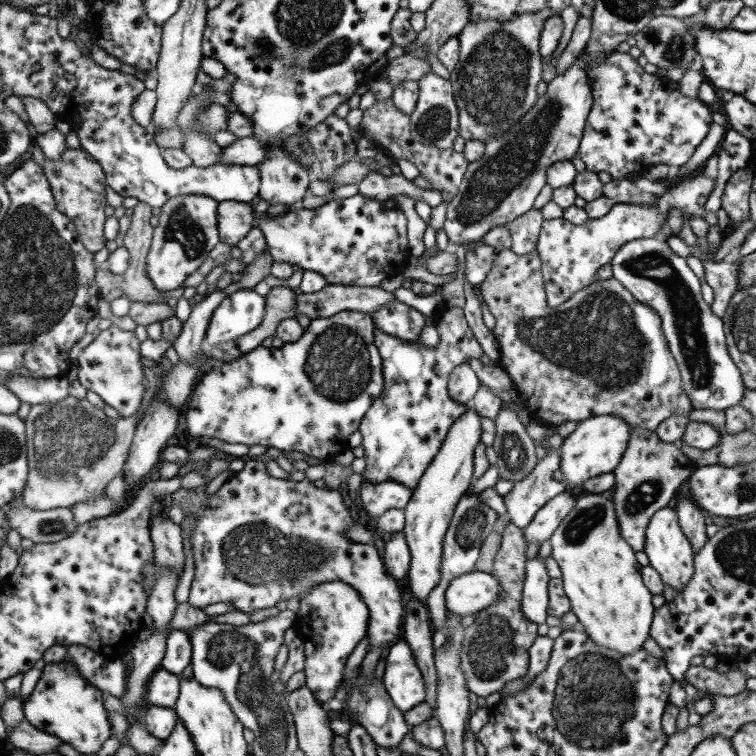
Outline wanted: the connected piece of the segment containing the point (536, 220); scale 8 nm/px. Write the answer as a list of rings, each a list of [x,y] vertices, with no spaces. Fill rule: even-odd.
[[[529,208],[525,214],[506,225],[509,232],[506,247],[517,256],[529,254],[536,247],[542,222],[543,218],[539,209]]]

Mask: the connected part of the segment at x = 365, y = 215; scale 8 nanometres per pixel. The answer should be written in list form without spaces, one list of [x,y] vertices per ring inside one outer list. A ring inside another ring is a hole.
[[[356,193],[348,198],[333,199],[314,209],[285,211],[278,216],[268,218],[261,213],[259,228],[268,248],[271,260],[296,264],[303,271],[313,271],[325,278],[327,285],[348,287],[375,287],[383,278],[393,278],[402,274],[410,250],[406,239],[406,217],[396,203],[395,208],[387,210],[380,200],[371,199]]]

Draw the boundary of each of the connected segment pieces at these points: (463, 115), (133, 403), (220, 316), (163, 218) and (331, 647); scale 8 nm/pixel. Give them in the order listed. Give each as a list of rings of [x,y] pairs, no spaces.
[[[544,8],[505,23],[468,23],[456,34],[459,58],[450,72],[449,82],[457,105],[458,134],[463,140],[485,142],[493,135],[505,133],[531,110],[538,97],[535,86],[542,80],[539,35],[544,21],[559,13]]]
[[[112,324],[95,333],[94,340],[79,352],[75,362],[74,372],[83,388],[97,394],[104,404],[115,408],[122,418],[136,412],[145,392],[144,369],[139,364],[139,343],[133,331],[121,330]]]
[[[239,289],[226,295],[211,312],[203,336],[204,348],[251,332],[263,320],[265,297],[252,289]]]
[[[199,194],[177,195],[160,206],[161,213],[152,228],[152,238],[145,255],[145,274],[158,291],[175,290],[185,282],[189,274],[195,272],[207,257],[207,253],[219,242],[216,226],[217,201]]]
[[[339,581],[321,582],[309,588],[298,599],[298,605],[292,627],[303,642],[304,686],[312,692],[313,699],[321,704],[321,708],[325,708],[328,700],[336,697],[347,657],[366,635],[368,608],[357,590]]]

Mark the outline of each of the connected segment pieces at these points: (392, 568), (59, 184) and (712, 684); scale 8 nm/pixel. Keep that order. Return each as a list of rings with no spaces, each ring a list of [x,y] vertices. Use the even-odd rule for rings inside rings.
[[[402,530],[393,532],[384,544],[382,564],[386,573],[401,582],[409,571],[410,553]]]
[[[79,147],[66,148],[55,161],[44,158],[42,171],[49,183],[57,211],[73,222],[78,239],[85,250],[91,253],[101,250],[105,244],[103,228],[106,220],[104,209],[106,180],[97,161]]]
[[[690,665],[683,678],[679,680],[682,684],[687,682],[702,691],[704,695],[737,696],[743,692],[747,675],[739,669],[731,669],[725,673],[719,673],[715,669],[705,668],[701,665]]]

